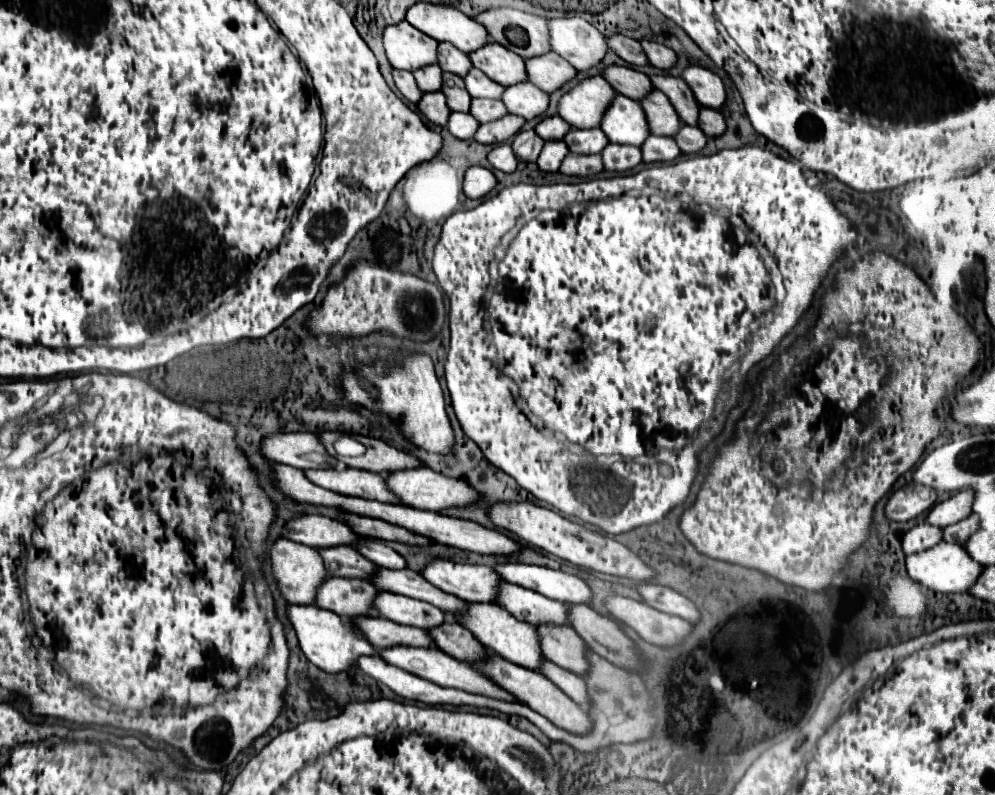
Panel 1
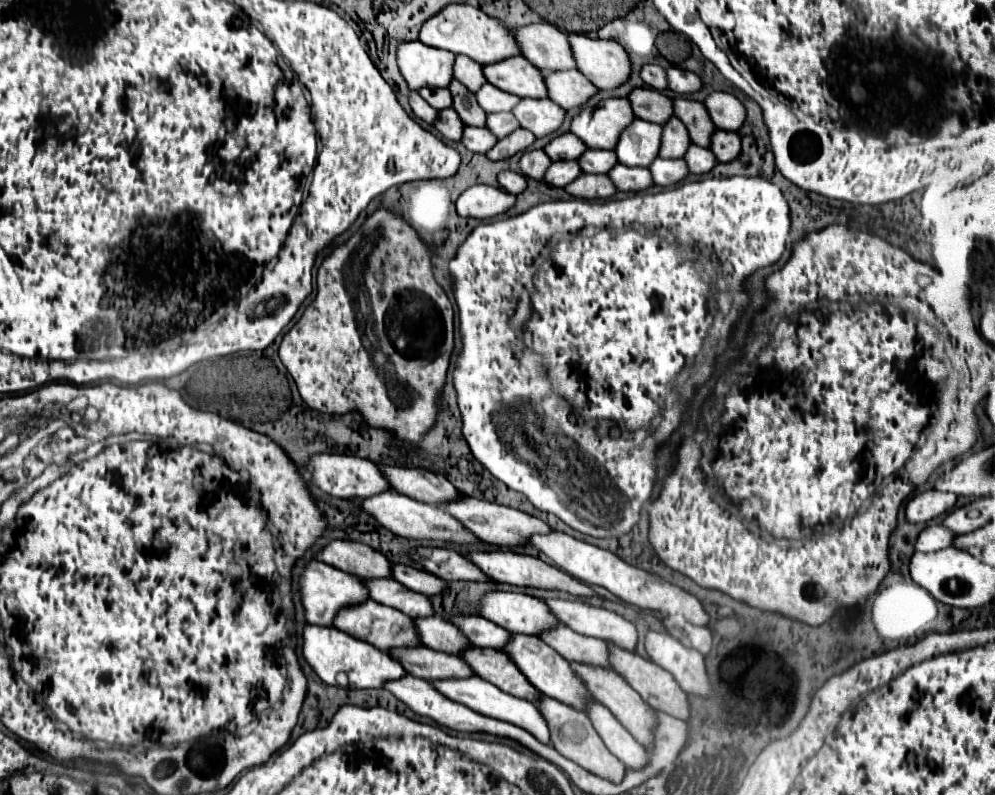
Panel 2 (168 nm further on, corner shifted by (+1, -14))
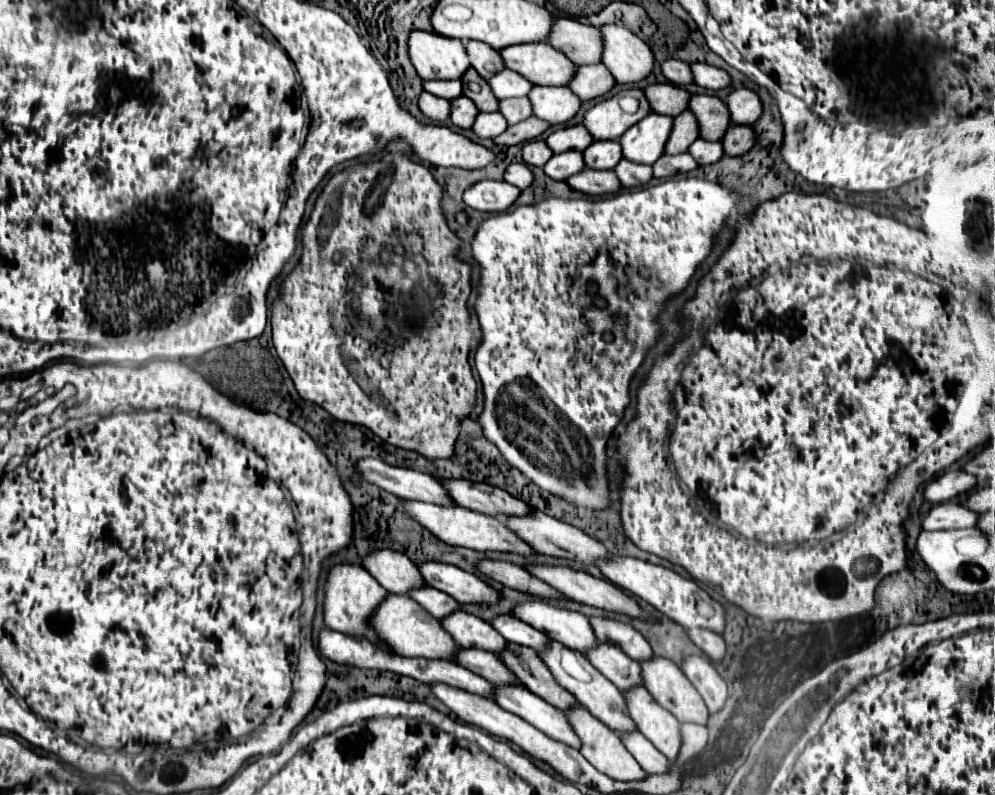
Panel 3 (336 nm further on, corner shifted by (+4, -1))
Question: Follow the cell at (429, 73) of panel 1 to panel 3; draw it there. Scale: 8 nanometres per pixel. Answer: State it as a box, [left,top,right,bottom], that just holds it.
[424,81,462,99]

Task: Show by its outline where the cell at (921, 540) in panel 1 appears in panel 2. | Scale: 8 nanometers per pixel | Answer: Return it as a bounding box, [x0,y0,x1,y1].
[915,524,957,552]

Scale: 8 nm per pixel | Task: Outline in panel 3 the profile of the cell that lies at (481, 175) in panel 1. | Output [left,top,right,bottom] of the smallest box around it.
[464,181,520,211]

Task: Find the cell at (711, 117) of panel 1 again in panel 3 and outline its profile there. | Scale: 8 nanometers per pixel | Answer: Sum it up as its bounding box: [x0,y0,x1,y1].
[722,125,754,155]

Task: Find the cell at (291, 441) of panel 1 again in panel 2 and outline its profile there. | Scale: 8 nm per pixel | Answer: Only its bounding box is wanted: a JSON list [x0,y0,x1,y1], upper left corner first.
[305,454,393,498]

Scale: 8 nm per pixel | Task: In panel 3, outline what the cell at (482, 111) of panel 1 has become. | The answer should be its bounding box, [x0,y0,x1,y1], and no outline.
[498,97,532,125]

